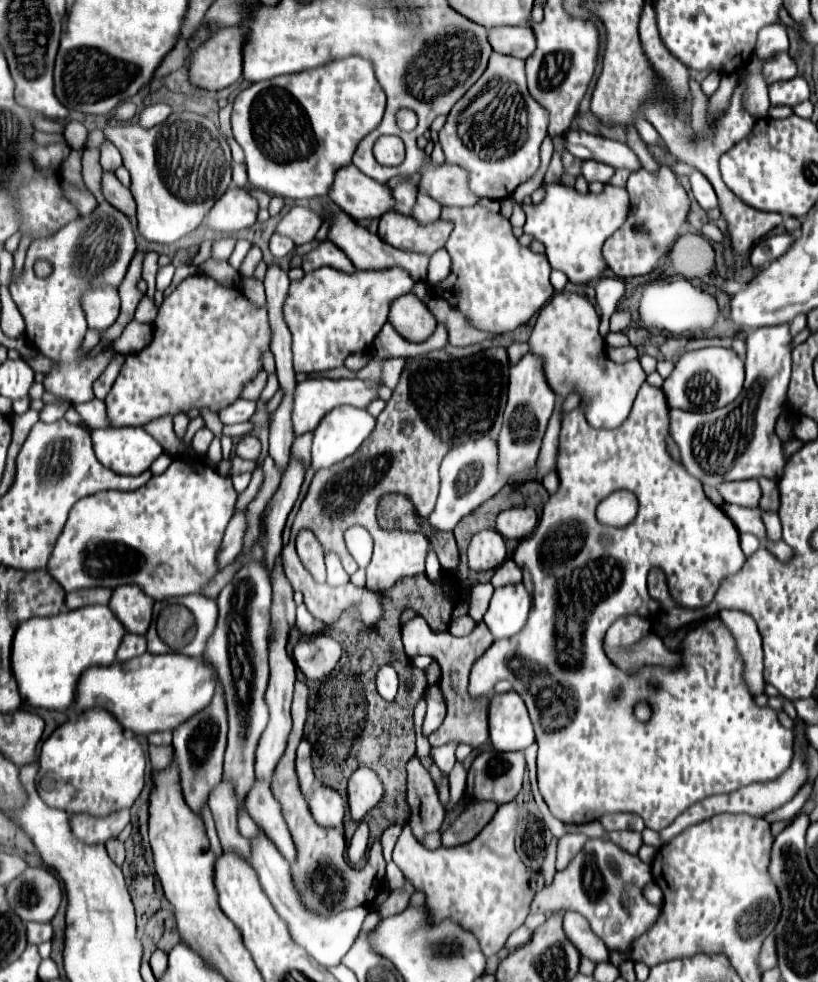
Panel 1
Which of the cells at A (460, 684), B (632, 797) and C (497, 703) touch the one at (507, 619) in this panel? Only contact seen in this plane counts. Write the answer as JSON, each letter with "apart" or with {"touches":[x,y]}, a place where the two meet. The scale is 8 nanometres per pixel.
{"A":{"touches":[489,630]},"B":{"touches":[530,600]},"C":"apart"}

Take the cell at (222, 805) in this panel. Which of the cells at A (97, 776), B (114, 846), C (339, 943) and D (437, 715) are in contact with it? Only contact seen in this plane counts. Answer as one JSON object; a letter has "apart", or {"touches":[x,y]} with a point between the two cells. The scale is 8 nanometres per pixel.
{"A":"apart","B":"apart","C":{"touches":[250,849]},"D":"apart"}

